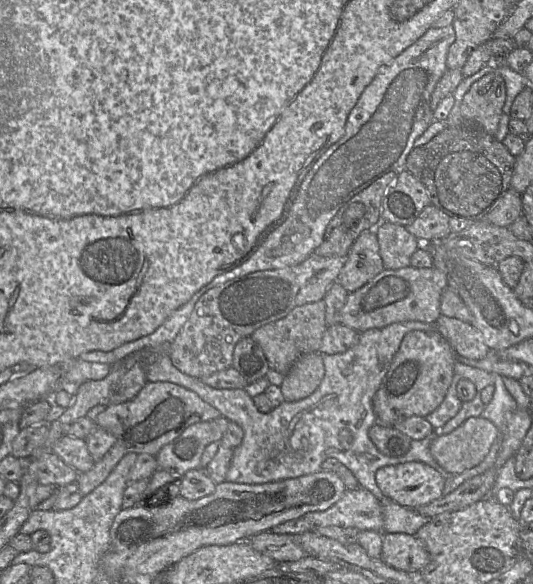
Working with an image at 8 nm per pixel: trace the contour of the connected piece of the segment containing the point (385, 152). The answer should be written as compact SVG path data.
M453 26L430 28L414 44L379 69L349 113L344 135L316 160L294 191L282 219L261 238L254 251L239 266L216 276L199 289L150 335L109 352L85 352L79 358L114 365L139 350L170 344L189 319L199 298L211 288L252 272L295 266L311 256L322 244L327 226L341 207L387 173L405 170L407 157L416 139L435 120L435 110L431 109L430 101L437 83L447 71L447 54L454 40Z

